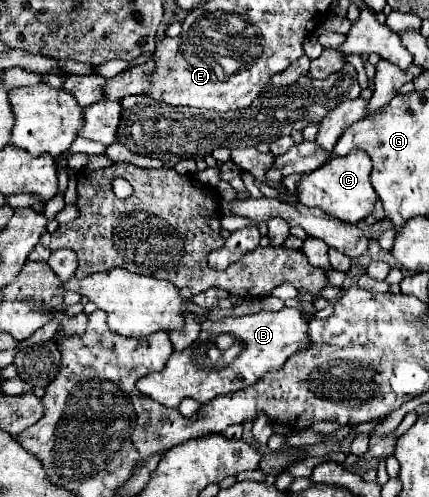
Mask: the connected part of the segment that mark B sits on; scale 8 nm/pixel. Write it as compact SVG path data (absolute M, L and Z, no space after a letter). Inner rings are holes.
M284 308L280 312L262 310L252 316L224 318L218 322L206 320L194 344L190 344L182 352L174 352L160 372L150 372L148 376L140 378L136 382L136 388L144 396L150 396L152 400L158 400L168 408L178 408L182 398L194 398L196 402L206 404L214 396L248 388L250 384L256 384L266 372L282 368L284 362L294 352L304 350L308 346L310 340L306 332L308 332L308 322L300 316L298 308ZM222 334L230 334L238 342L236 344L240 346L238 356L228 360L222 358L224 352L216 348L216 340Z

